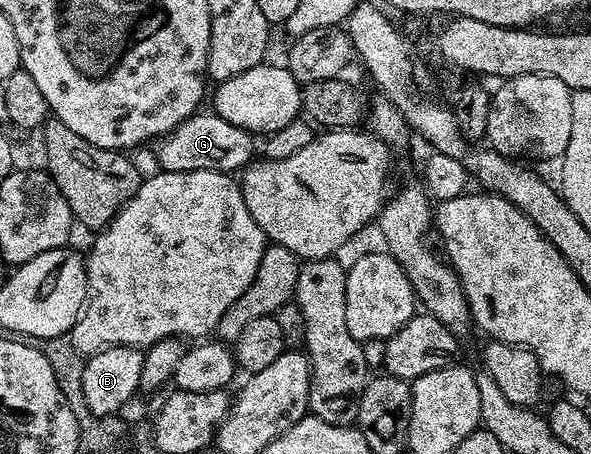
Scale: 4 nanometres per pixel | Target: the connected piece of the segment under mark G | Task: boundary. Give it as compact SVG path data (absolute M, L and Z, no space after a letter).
M198 111L156 142L157 161L161 164L158 166L167 173L214 169L220 173L232 174L233 169L242 170L254 160L253 141L254 134L248 133L243 127L235 127L235 123L227 123L227 119L218 113Z

